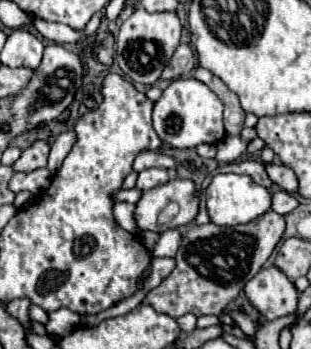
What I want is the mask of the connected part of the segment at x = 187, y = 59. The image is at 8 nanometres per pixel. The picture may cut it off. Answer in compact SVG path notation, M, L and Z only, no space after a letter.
M179 45L175 55L171 57L169 65L163 69L163 79L179 79L179 77L187 77L191 73L191 69L195 67L195 55L193 49L189 45Z

